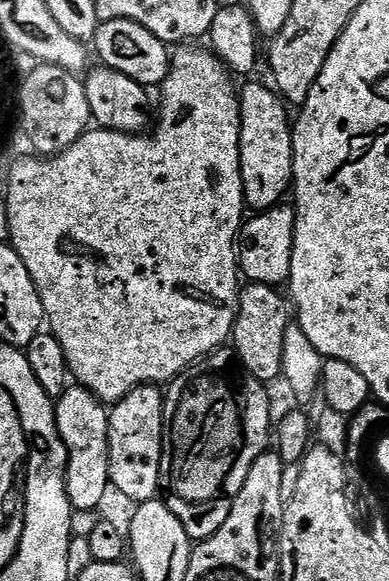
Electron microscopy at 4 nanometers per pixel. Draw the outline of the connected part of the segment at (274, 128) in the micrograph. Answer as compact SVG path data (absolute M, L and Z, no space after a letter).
M267 83L248 84L239 93L240 98L240 169L242 170L242 190L244 203L252 210L267 210L281 203L284 195L289 195L292 182L292 124L287 116L285 101Z

